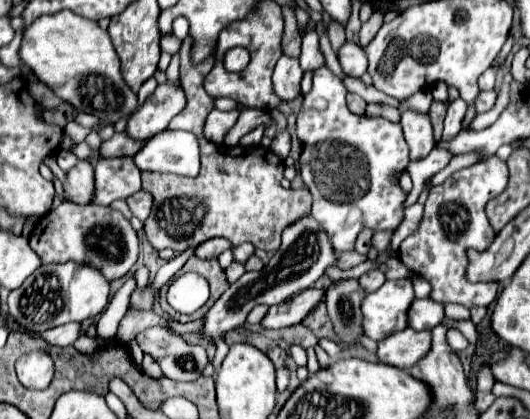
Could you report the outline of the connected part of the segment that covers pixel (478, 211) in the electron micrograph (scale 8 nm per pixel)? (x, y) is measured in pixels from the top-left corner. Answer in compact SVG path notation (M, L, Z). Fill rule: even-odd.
M489 157L487 161L475 163L467 169L461 169L453 173L449 179L445 179L441 185L433 187L429 191L429 197L425 201L425 215L419 225L419 229L407 237L399 247L399 259L401 263L425 277L431 283L431 299L437 303L459 303L467 309L473 307L489 307L499 291L499 283L469 283L467 281L467 251L483 251L491 245L495 239L495 231L491 229L485 205L489 199L497 197L507 187L509 171L503 161L497 157Z

